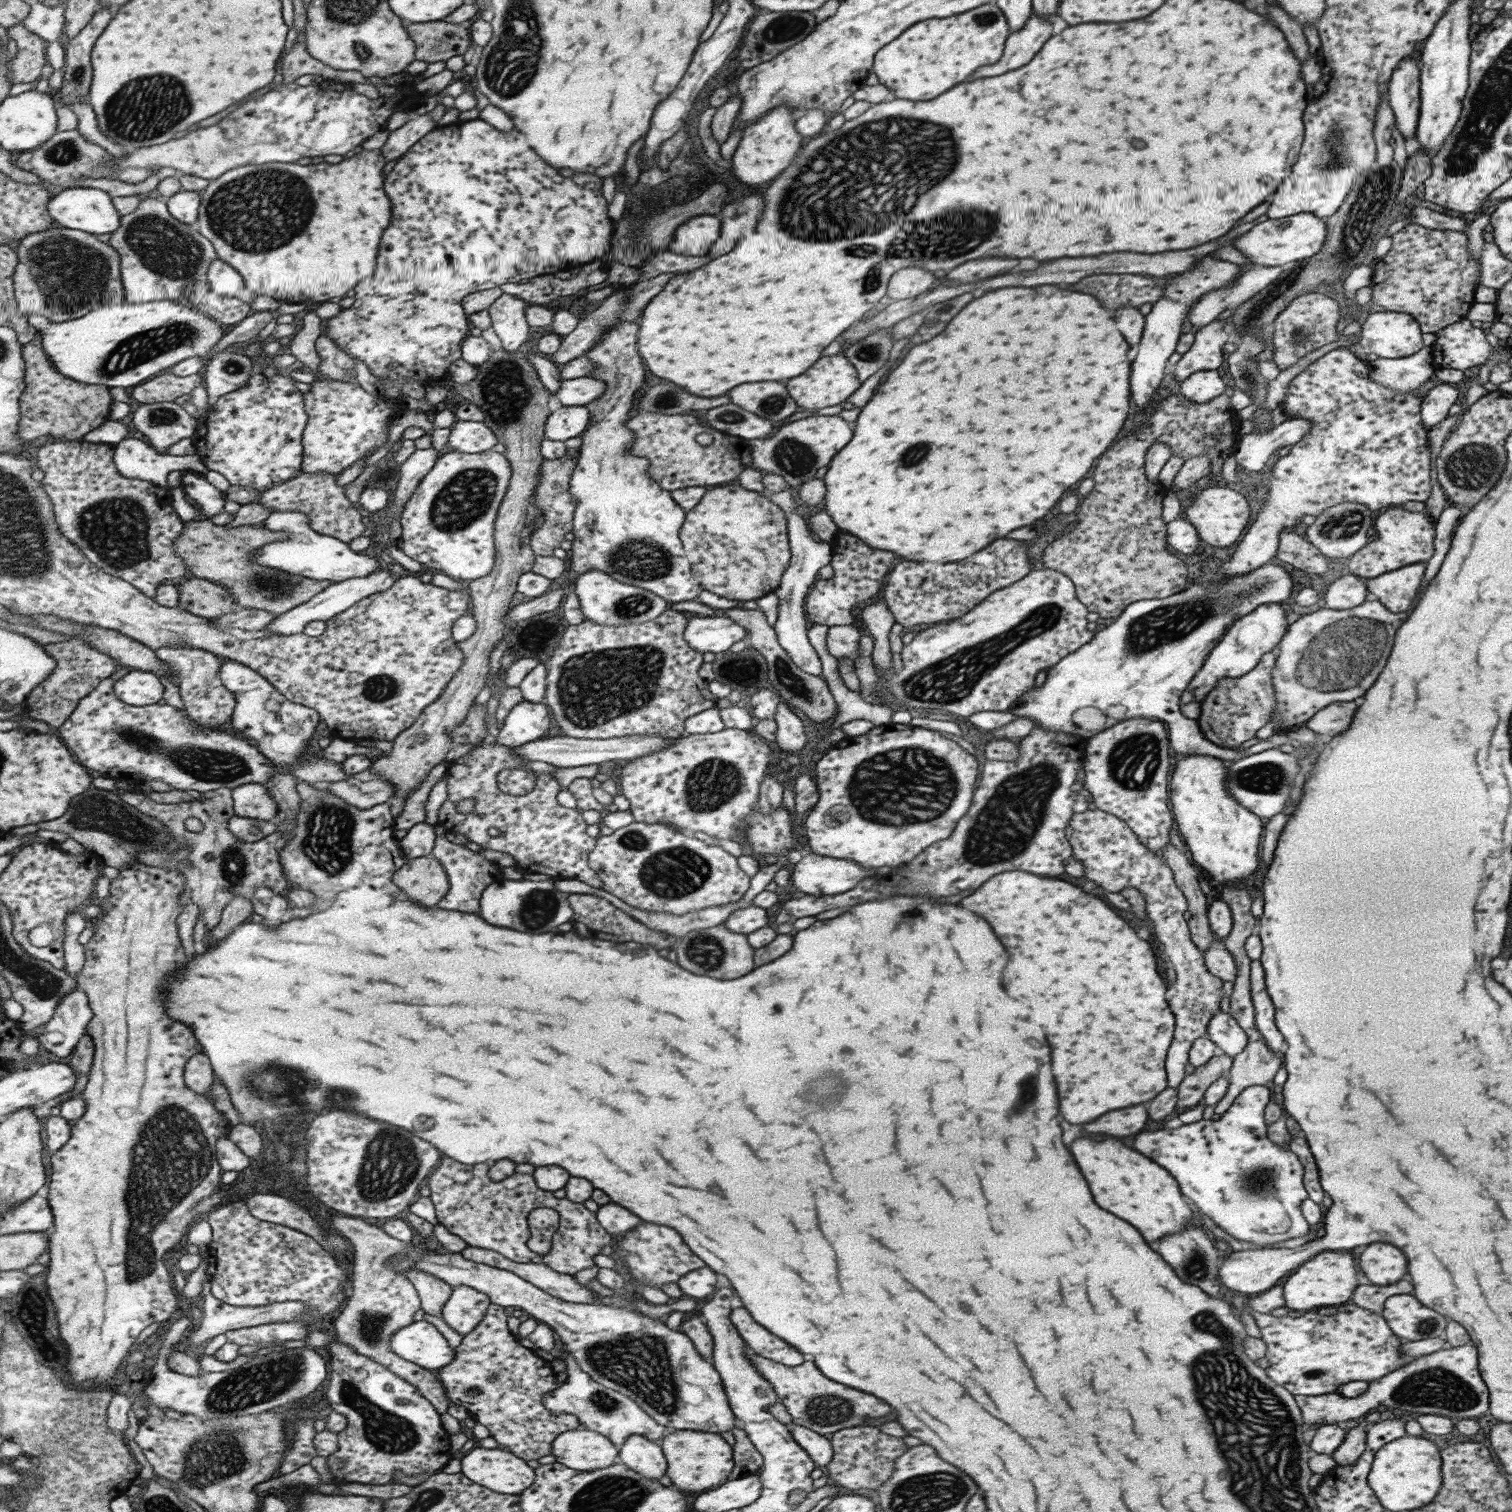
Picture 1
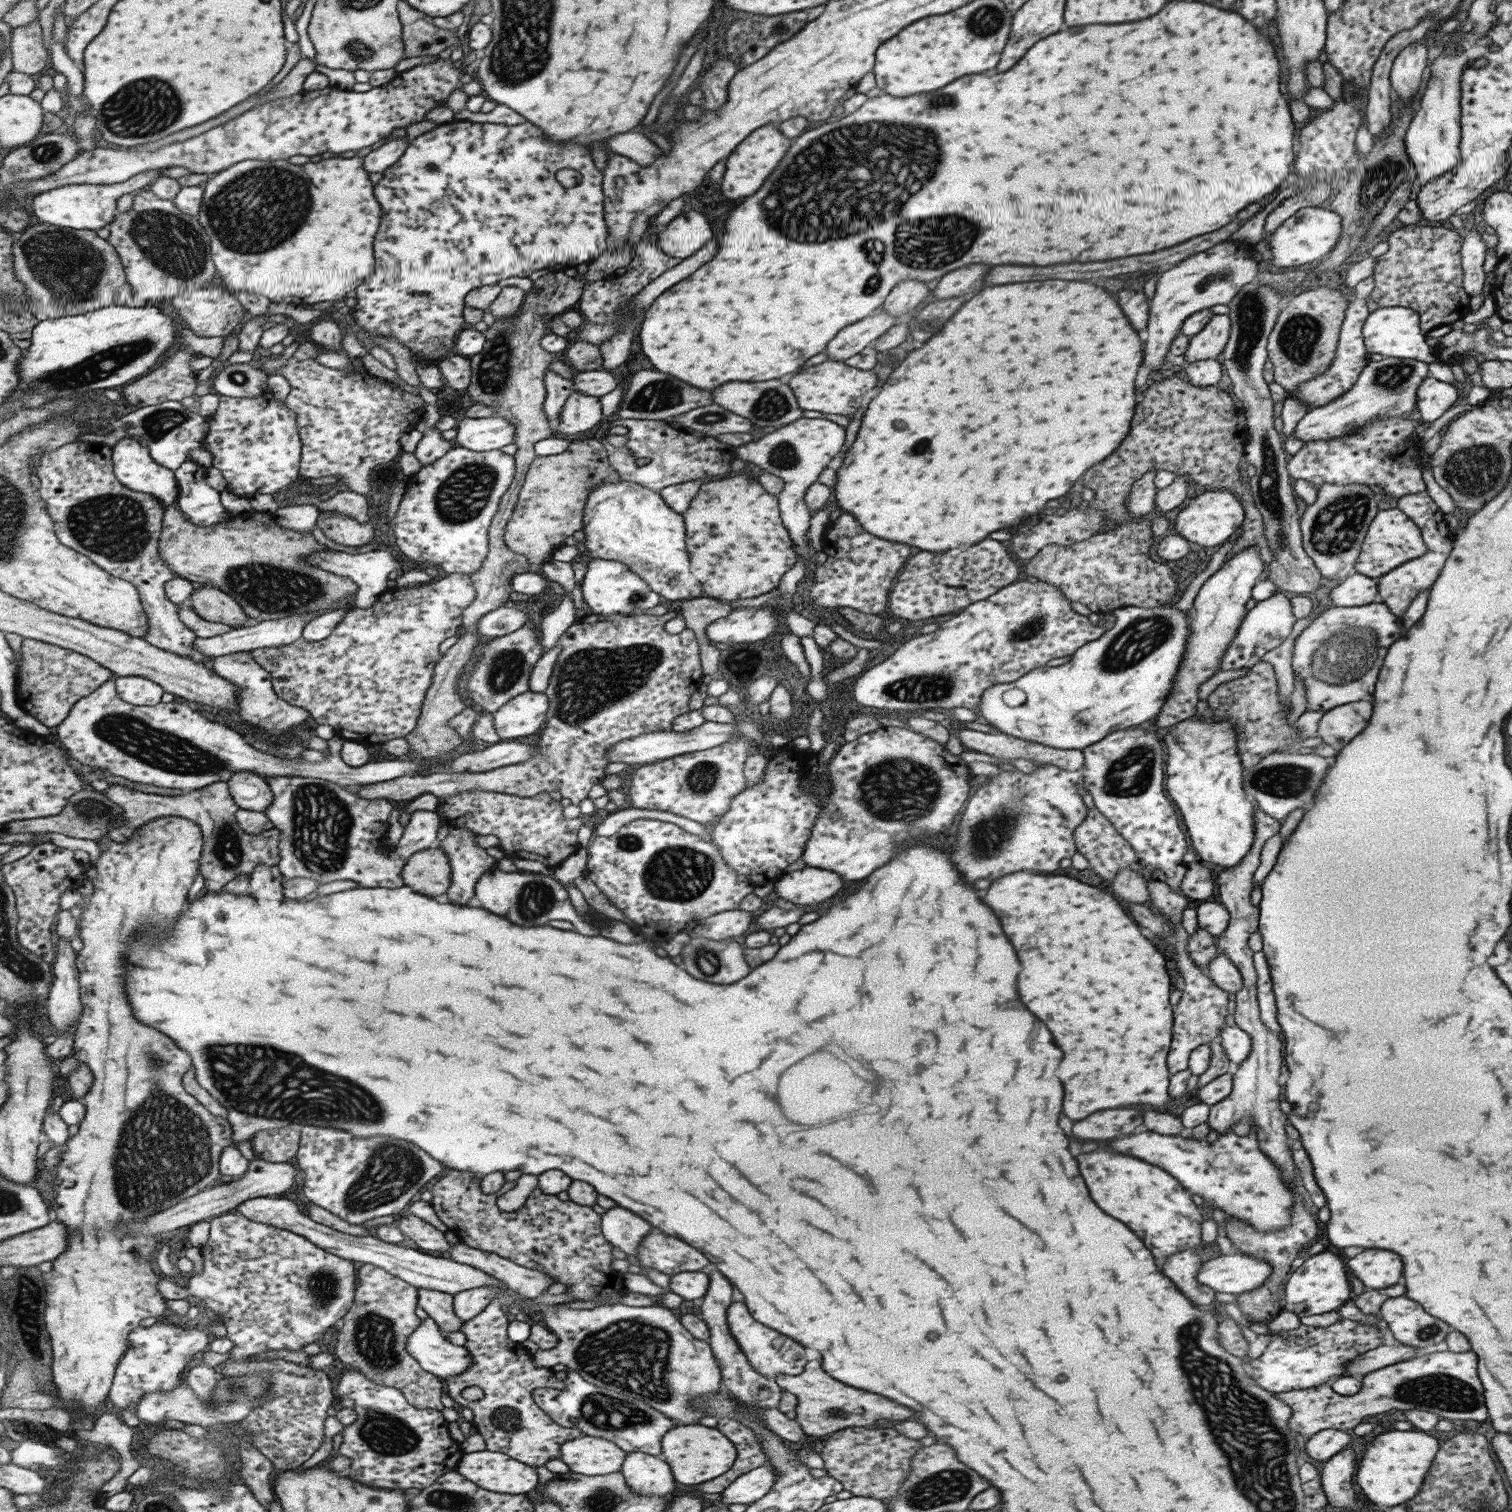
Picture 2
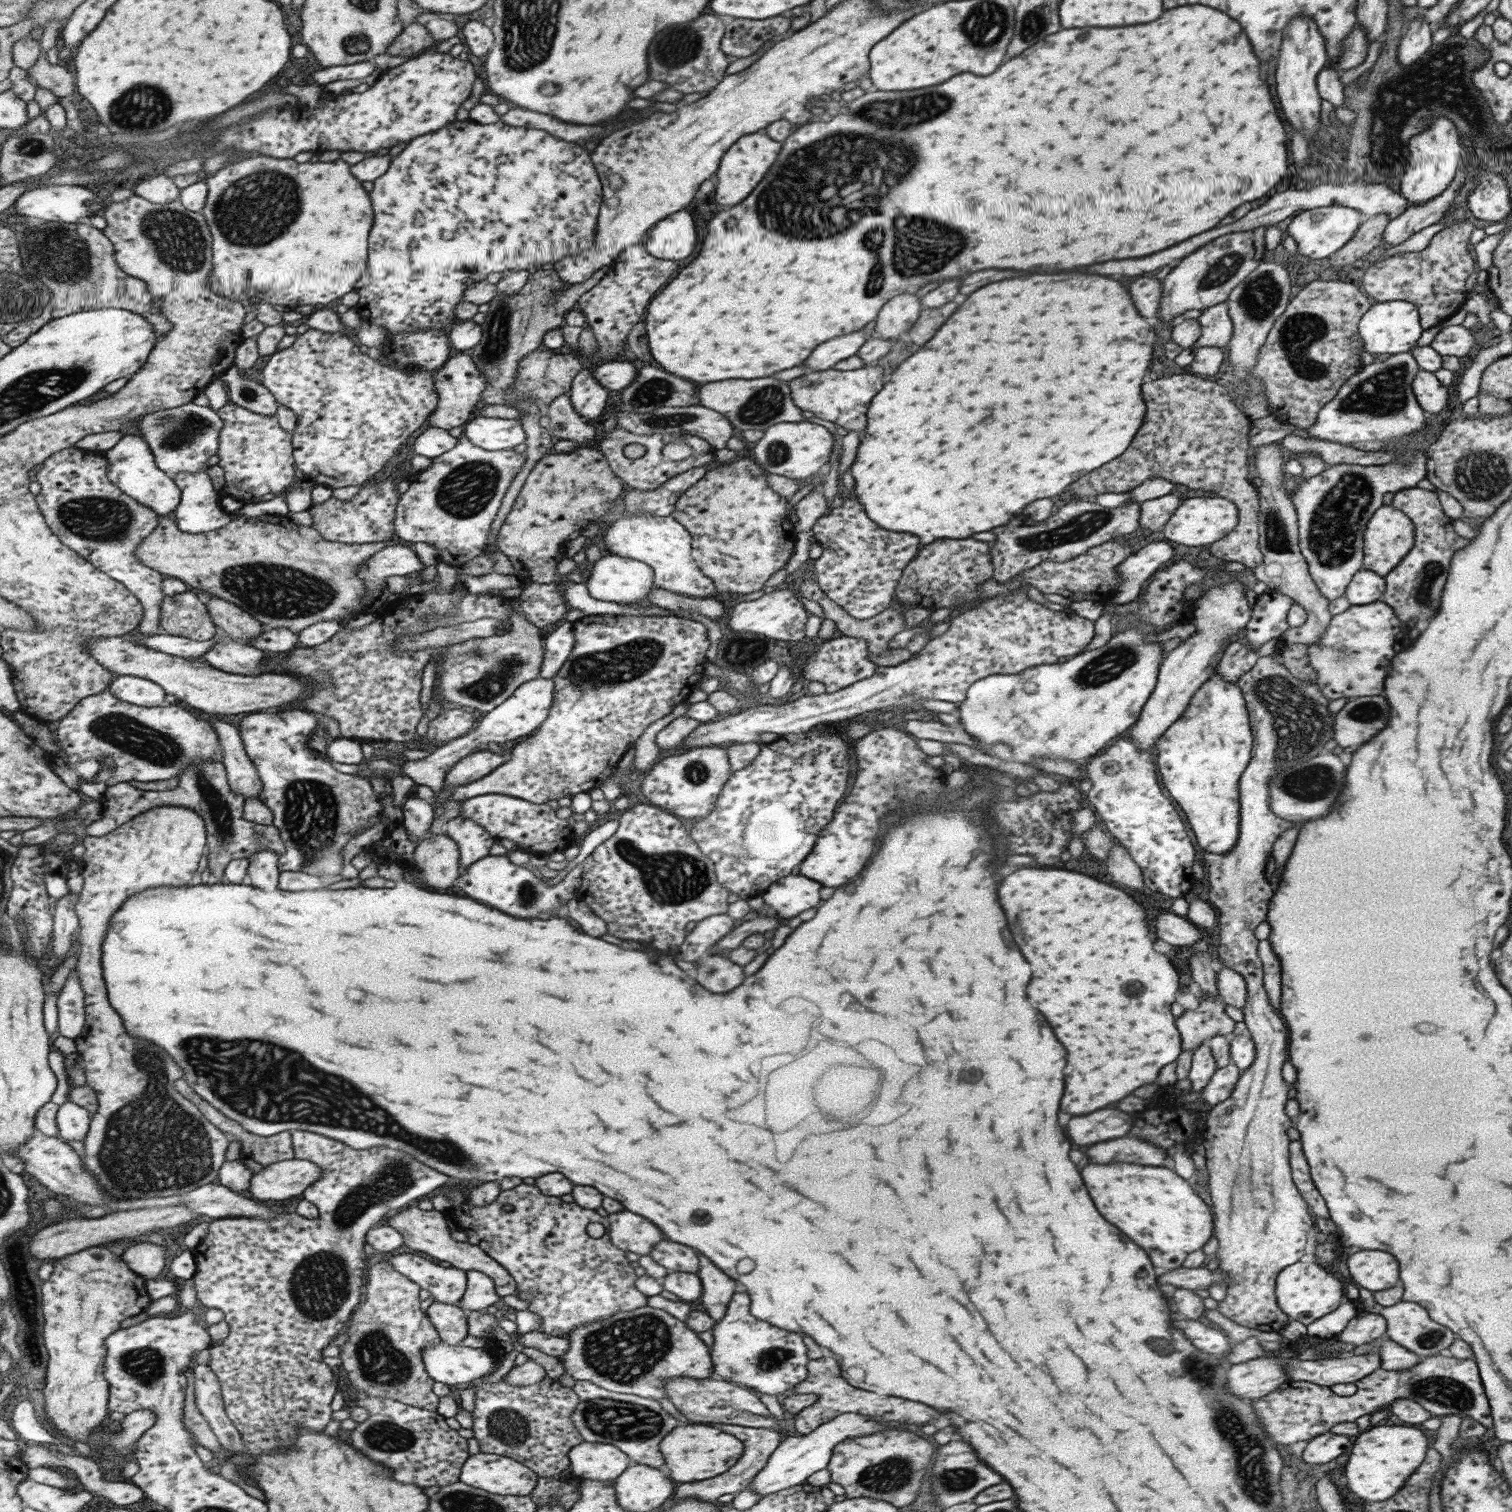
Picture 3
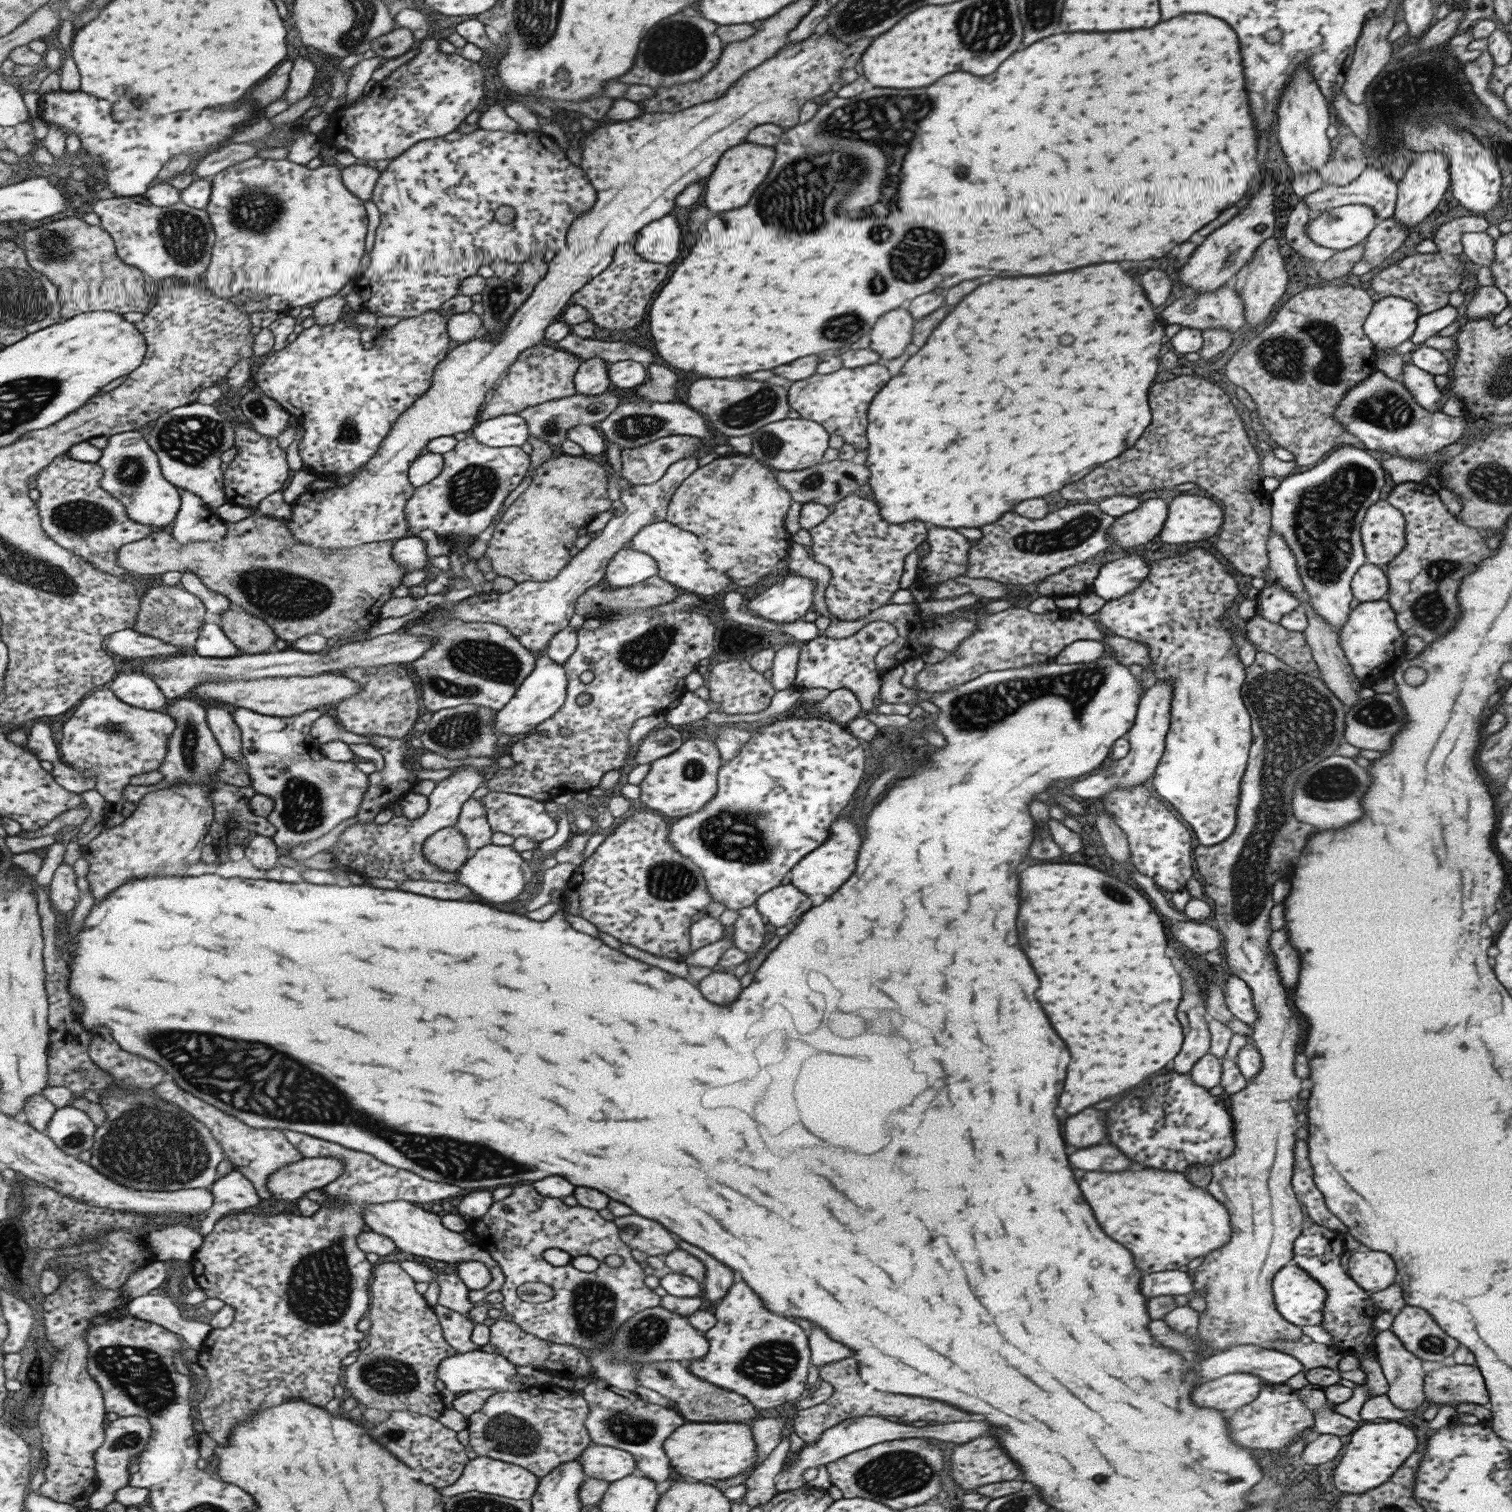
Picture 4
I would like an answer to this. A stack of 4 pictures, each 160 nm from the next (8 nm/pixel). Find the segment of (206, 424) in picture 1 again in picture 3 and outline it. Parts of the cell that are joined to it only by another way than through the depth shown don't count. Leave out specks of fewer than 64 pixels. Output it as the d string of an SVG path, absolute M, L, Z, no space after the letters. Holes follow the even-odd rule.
M233 402L220 408L218 413L224 422L222 436L220 436L222 444L217 454L221 457L218 464L224 470L226 482L221 491L222 494L231 495L239 499L239 502L244 502L245 505L255 504L260 503L266 494L285 493L298 481L295 476L297 464L294 457L294 433L281 428L277 414L272 414L272 416L257 414Z

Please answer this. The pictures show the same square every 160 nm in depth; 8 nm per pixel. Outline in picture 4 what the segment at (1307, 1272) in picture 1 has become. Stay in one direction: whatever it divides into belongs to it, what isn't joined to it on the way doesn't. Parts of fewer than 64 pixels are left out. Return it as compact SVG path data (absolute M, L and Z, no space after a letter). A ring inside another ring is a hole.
M1293 1262L1273 1275L1271 1288L1276 1311L1287 1322L1297 1327L1321 1322L1325 1291Z

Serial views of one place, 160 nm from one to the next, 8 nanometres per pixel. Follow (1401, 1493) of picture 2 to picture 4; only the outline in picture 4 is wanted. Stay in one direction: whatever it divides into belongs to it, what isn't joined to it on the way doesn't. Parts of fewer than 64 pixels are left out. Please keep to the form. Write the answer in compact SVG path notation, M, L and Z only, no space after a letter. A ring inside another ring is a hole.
M1381 1421L1379 1423L1361 1422L1351 1432L1349 1442L1342 1449L1341 1459L1330 1471L1333 1474L1333 1486L1341 1493L1361 1494L1377 1488L1387 1482L1387 1478L1397 1470L1401 1462L1415 1452L1419 1446L1417 1436L1398 1421Z

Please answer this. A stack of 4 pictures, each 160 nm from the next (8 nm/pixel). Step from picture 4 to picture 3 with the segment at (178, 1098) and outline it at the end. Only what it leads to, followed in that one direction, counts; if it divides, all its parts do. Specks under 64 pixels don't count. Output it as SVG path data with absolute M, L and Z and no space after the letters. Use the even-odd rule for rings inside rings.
M181 1080L179 1082L179 1092L185 1096L185 1098L189 1098L191 1102L195 1102L197 1106L199 1106L199 1110L203 1111L203 1114L206 1115L211 1122L215 1124L219 1129L223 1130L230 1136L231 1142L236 1141L239 1142L242 1146L242 1155L240 1159L252 1170L253 1173L261 1172L266 1166L275 1164L277 1162L281 1162L284 1160L291 1160L296 1158L296 1152L294 1151L294 1144L292 1141L293 1132L284 1131L283 1133L273 1135L271 1137L263 1137L258 1136L257 1134L252 1134L251 1132L247 1132L239 1122L229 1118L226 1114L223 1114L218 1108L215 1108L210 1102L207 1100L203 1100L185 1080Z

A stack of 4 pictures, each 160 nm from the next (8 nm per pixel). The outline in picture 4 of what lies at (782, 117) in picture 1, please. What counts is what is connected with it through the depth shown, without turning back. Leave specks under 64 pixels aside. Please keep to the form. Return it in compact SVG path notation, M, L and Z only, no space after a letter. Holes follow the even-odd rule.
M747 141L725 150L719 157L711 175L707 175L705 178L703 202L706 209L712 214L712 212L725 212L725 210L733 210L733 208L745 206L747 200L751 198L753 190L767 176L769 168L771 168L771 162L775 158L776 151L773 150L772 146L761 146Z

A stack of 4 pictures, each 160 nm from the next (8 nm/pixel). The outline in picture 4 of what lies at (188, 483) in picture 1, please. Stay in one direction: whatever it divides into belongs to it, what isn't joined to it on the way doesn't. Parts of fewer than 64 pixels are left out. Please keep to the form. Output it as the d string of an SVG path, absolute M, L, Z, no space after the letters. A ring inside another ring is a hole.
M182 490L182 509L175 520L172 534L181 545L219 541L228 532L228 524L200 496Z

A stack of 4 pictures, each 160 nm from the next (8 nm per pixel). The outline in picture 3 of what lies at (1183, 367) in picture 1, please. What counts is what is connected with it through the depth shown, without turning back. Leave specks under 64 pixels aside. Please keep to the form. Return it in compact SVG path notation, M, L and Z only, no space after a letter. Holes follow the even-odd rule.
M1226 301L1204 309L1196 321L1200 326L1200 335L1192 344L1192 350L1204 346L1221 349L1228 344L1232 333L1232 322L1228 315Z

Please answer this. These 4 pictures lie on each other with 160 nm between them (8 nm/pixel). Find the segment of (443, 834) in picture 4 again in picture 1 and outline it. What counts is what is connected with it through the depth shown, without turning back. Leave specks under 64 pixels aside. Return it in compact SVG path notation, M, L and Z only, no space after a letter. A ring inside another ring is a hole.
M433 855L410 859L394 874L394 881L406 892L405 897L422 906L437 907L450 892L450 876Z

